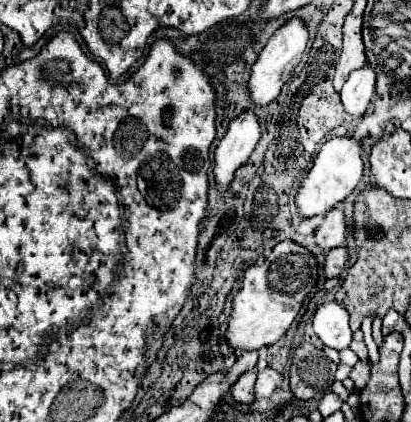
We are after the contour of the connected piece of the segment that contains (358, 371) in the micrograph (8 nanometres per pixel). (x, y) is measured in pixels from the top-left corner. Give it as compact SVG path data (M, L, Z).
M359 361L359 363L351 369L349 377L355 381L355 389L361 391L361 389L367 385L367 381L369 381L369 363L367 363L367 361Z

